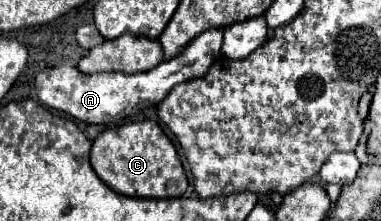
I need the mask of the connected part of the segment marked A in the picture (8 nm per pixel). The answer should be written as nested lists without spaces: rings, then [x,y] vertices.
[[[212,28],[203,31],[193,43],[189,43],[175,59],[163,61],[157,67],[143,73],[79,73],[75,65],[61,63],[57,67],[45,69],[35,77],[35,91],[39,101],[49,107],[63,111],[79,121],[95,125],[117,125],[119,119],[131,117],[151,105],[157,105],[175,85],[185,83],[187,79],[203,77],[211,63],[220,57],[223,42],[223,29]]]

